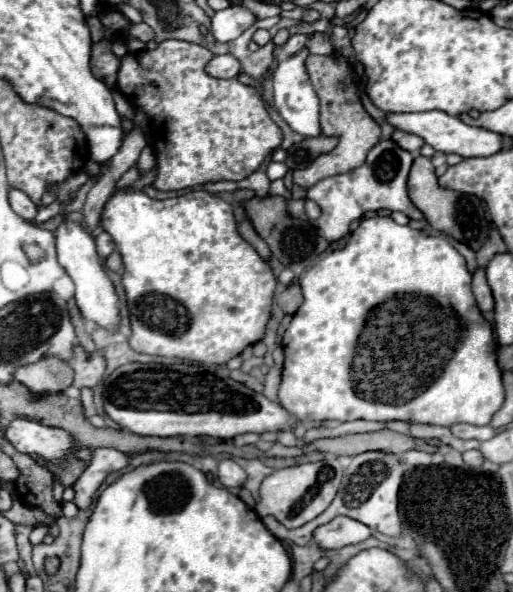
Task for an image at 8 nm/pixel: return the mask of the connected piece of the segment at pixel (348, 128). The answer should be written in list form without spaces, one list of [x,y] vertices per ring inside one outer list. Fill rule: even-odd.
[[[338,53],[310,55],[306,59],[306,69],[308,69],[310,81],[314,85],[314,91],[318,93],[318,99],[320,99],[320,129],[324,135],[336,135],[340,139],[338,145],[330,153],[320,155],[310,167],[294,171],[294,183],[310,189],[320,179],[360,167],[364,163],[368,151],[380,141],[380,125],[364,109],[360,95],[358,95],[358,87],[352,76],[355,71],[342,55],[338,55]]]

